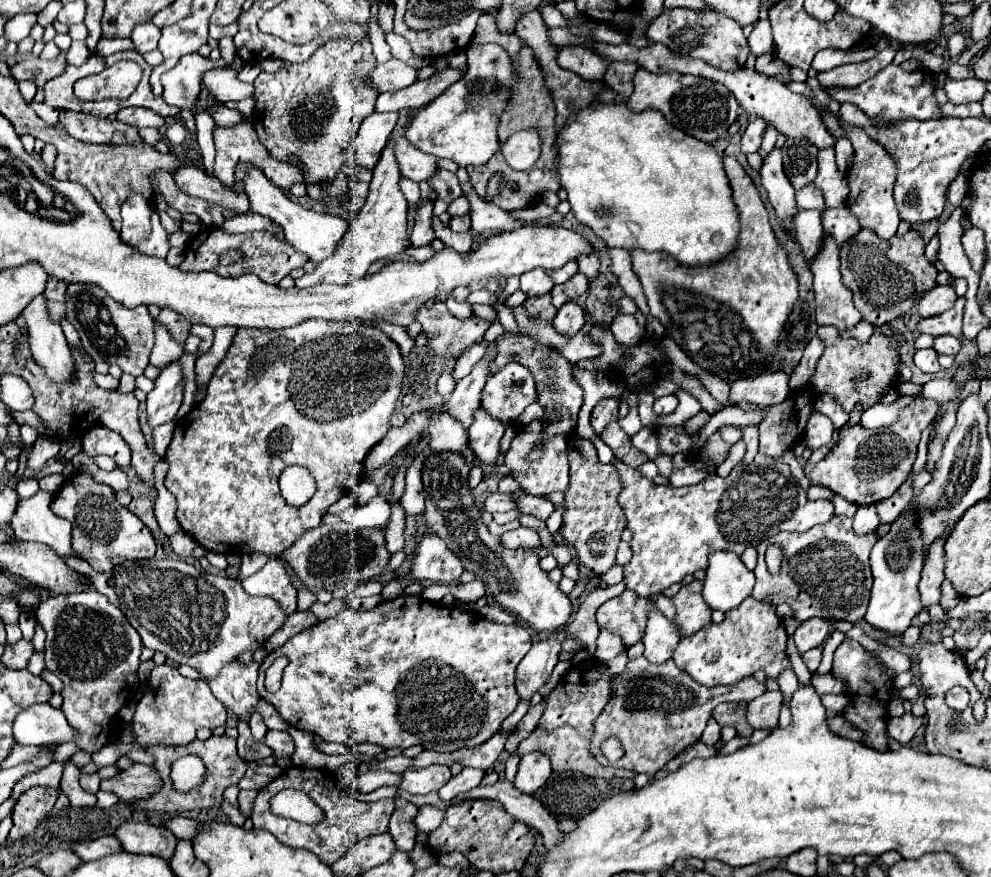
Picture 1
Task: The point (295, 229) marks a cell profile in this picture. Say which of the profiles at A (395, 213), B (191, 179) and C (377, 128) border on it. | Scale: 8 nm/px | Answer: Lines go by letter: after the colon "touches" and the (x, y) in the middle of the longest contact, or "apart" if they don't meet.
A: touches (337, 247)
B: touches (249, 200)
C: apart

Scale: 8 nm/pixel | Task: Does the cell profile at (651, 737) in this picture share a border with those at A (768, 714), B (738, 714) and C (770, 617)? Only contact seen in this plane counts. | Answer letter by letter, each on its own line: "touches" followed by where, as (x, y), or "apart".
A: touches (757, 697)
B: touches (727, 702)
C: touches (702, 684)

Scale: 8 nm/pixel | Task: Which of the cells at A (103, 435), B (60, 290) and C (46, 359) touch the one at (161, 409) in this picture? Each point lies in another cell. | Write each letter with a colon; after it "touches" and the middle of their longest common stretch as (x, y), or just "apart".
A: apart
B: apart
C: apart

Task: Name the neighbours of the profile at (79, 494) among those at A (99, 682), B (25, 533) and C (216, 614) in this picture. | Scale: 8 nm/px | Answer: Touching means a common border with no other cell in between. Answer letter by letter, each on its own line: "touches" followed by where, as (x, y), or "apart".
A: apart
B: touches (64, 519)
C: touches (123, 562)

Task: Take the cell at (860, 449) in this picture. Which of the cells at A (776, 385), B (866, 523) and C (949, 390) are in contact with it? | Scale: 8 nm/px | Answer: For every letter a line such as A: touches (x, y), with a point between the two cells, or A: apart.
A: apart
B: touches (866, 504)
C: touches (929, 397)

